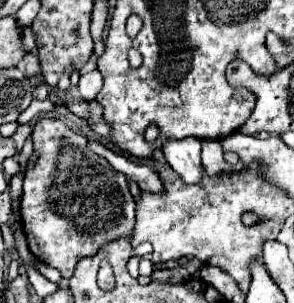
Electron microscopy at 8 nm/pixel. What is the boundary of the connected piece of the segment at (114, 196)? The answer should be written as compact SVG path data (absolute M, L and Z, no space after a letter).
M43 118L33 128L35 150L27 162L21 196L21 220L23 232L33 256L61 272L63 278L71 278L79 258L93 256L107 240L131 234L135 224L135 200L129 192L127 178L109 166L105 158L91 152L87 138L71 130L65 122L55 118Z

